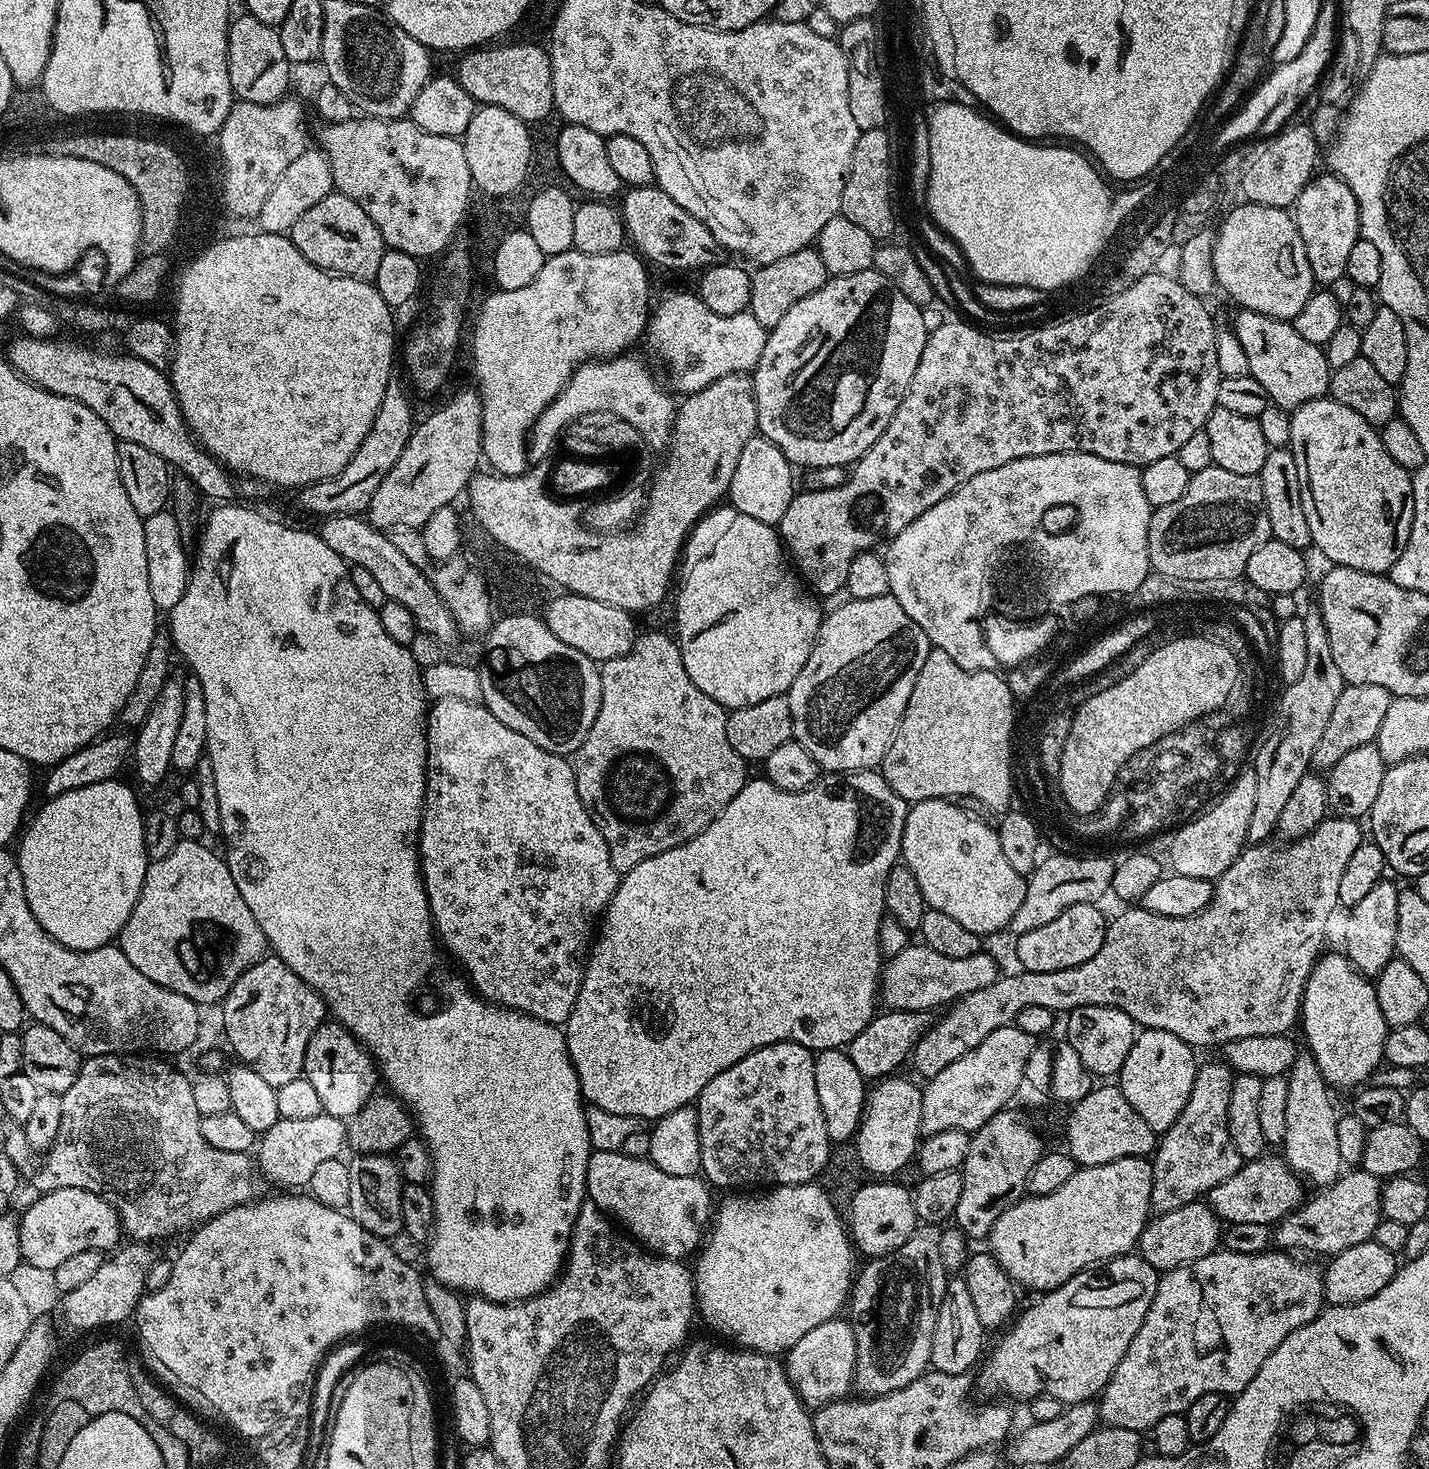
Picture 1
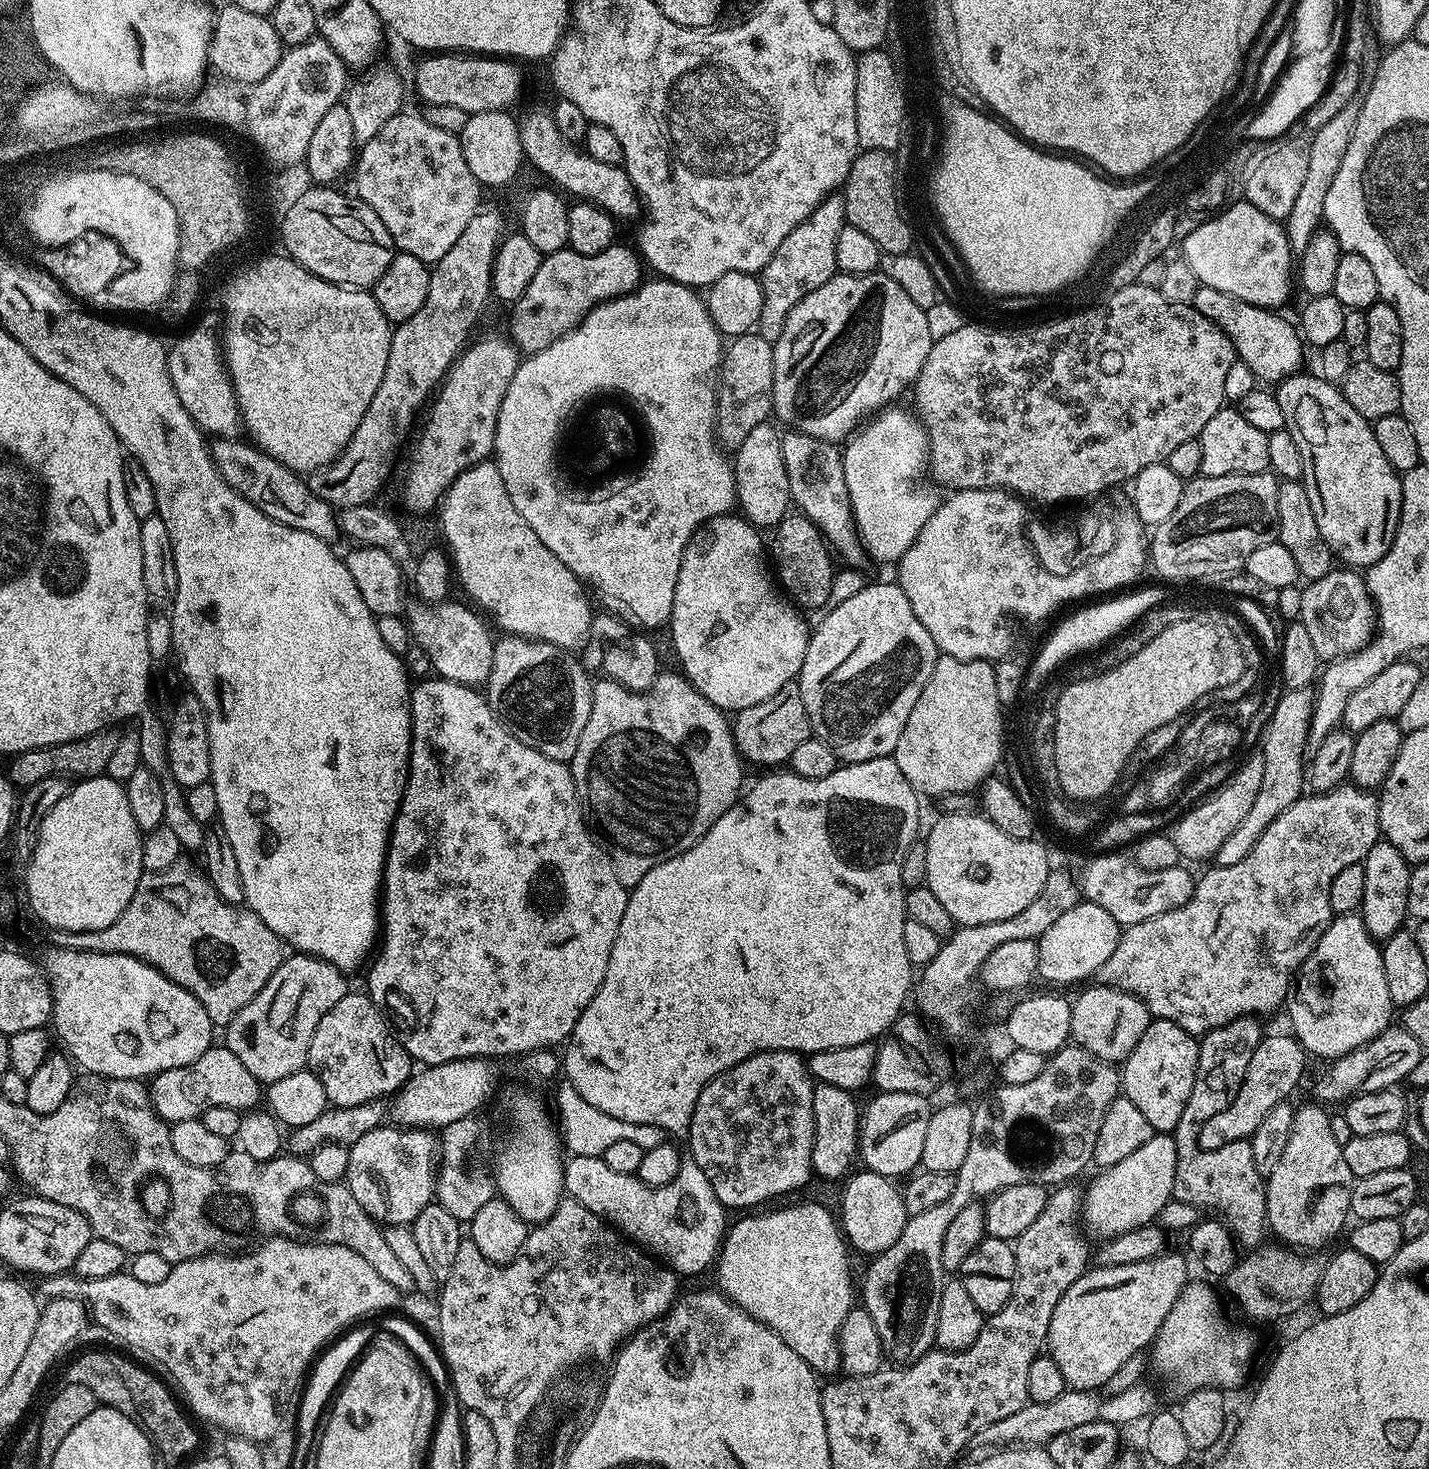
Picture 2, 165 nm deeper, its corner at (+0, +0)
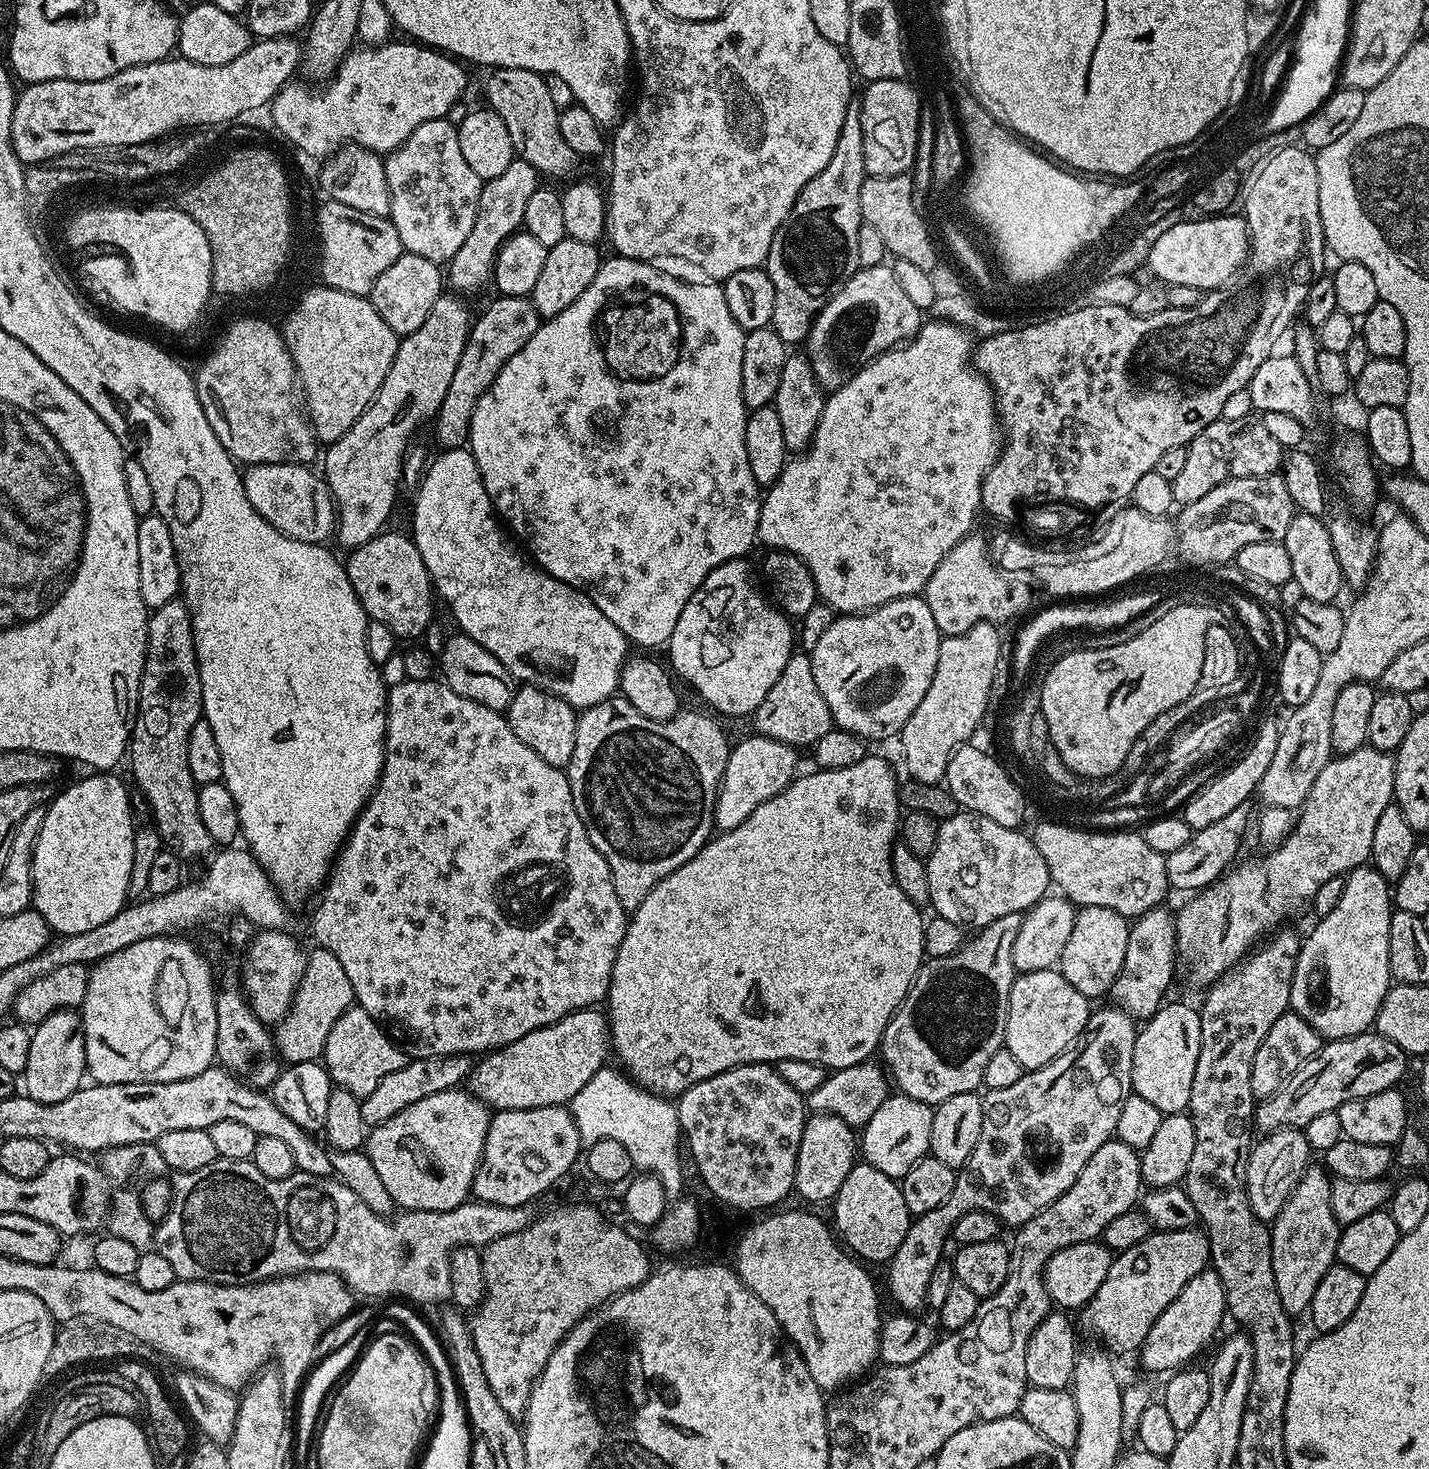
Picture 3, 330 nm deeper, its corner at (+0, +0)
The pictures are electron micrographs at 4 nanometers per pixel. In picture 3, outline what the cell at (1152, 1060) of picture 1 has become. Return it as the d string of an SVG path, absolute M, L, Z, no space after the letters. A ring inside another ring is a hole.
M1165 1003L1150 1019L1143 1021L1134 1042L1132 1091L1138 1098L1158 1106L1165 1114L1184 1112L1190 1102L1190 1086L1194 1086L1194 1069L1198 1067L1198 1050L1202 1046L1202 1022L1199 1011L1188 1004Z

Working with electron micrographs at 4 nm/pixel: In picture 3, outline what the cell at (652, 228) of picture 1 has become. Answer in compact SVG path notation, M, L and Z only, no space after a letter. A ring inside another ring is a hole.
M498 68L487 73L484 96L487 107L493 108L506 122L512 151L519 159L530 162L541 177L568 176L575 170L578 157L570 150L560 133L561 109L556 108L546 88L545 77L538 72L521 68Z

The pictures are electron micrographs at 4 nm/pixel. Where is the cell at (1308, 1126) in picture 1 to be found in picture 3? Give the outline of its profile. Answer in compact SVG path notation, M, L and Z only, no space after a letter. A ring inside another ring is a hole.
M1309 1166L1270 1224L1274 1282L1278 1282L1278 1298L1282 1302L1282 1310L1286 1310L1293 1318L1299 1318L1303 1312L1305 1315L1311 1309L1314 1290L1318 1290L1322 1274L1326 1274L1326 1270L1337 1263L1336 1247L1342 1226L1334 1218L1334 1206L1330 1204L1331 1189L1329 1173L1323 1167Z

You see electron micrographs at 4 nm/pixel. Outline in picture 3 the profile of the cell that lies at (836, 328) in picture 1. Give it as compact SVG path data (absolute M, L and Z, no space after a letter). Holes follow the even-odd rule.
M879 264L855 272L816 315L806 341L806 355L820 387L825 390L841 388L853 372L875 356L911 340L920 329L920 316L922 309L914 306L902 286L898 286L898 278L894 278L891 267Z

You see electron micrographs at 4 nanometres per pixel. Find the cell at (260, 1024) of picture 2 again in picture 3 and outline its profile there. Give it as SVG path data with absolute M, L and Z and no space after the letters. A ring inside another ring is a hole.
M319 946L313 947L313 949L308 952L306 970L302 974L302 982L298 982L296 992L292 996L290 1010L286 1014L286 1018L274 1028L276 1050L288 1064L319 1061L324 1055L326 1038L330 1038L330 1030L334 1030L334 1022L338 1022L338 1018L342 1018L345 1010L353 1007L354 1004L350 978L346 978L346 970L342 970L342 962L338 962L338 958L334 958L334 954L330 954L330 950Z

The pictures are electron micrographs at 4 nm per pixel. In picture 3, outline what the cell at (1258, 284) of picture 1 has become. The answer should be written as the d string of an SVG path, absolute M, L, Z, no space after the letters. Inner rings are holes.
M1223 214L1208 219L1184 220L1158 238L1146 261L1157 281L1201 290L1222 288L1235 277L1248 258L1248 221L1243 215Z

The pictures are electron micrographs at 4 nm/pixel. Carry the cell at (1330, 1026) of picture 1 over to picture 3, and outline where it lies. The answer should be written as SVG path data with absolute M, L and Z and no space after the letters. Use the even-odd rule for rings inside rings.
M1371 866L1352 869L1344 876L1342 899L1330 914L1319 917L1312 933L1303 937L1296 969L1292 975L1291 1011L1297 1012L1325 1041L1341 1040L1369 1031L1394 981L1390 974L1388 947L1390 946L1390 918L1394 911L1394 896L1390 882Z

